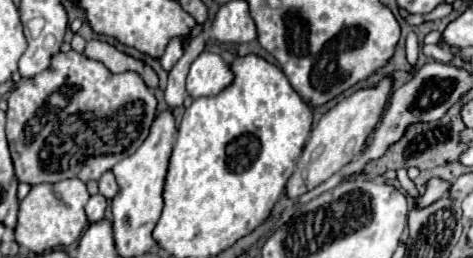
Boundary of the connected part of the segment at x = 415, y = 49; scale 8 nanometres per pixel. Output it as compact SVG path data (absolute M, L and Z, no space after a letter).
M410 33L407 36L405 48L406 48L407 61L412 66L416 65L421 49L420 49L420 45L419 45L419 42L418 42L418 38L417 38L415 33Z

